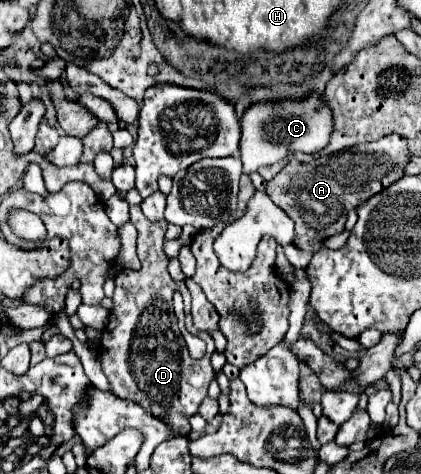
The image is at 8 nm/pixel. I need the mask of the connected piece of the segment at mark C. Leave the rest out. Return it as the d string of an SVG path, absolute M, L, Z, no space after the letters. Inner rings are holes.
M309 96L305 100L285 100L279 104L255 104L245 110L241 118L241 162L243 172L251 174L257 172L259 166L271 166L279 160L287 160L293 152L305 152L313 154L327 146L331 130L333 130L333 118L331 110L323 106L321 96Z

